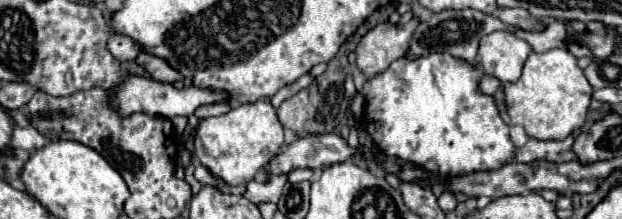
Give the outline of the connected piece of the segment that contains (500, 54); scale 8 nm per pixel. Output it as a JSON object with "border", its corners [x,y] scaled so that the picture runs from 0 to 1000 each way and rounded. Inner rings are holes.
{"border":[[[794,142],[775,169],[768,224],[772,297],[778,306],[781,342],[807,379],[794,434],[797,479],[810,489],[810,388],[830,379],[836,361],[842,279],[849,269],[852,242],[855,242],[855,205],[817,142]]]}

